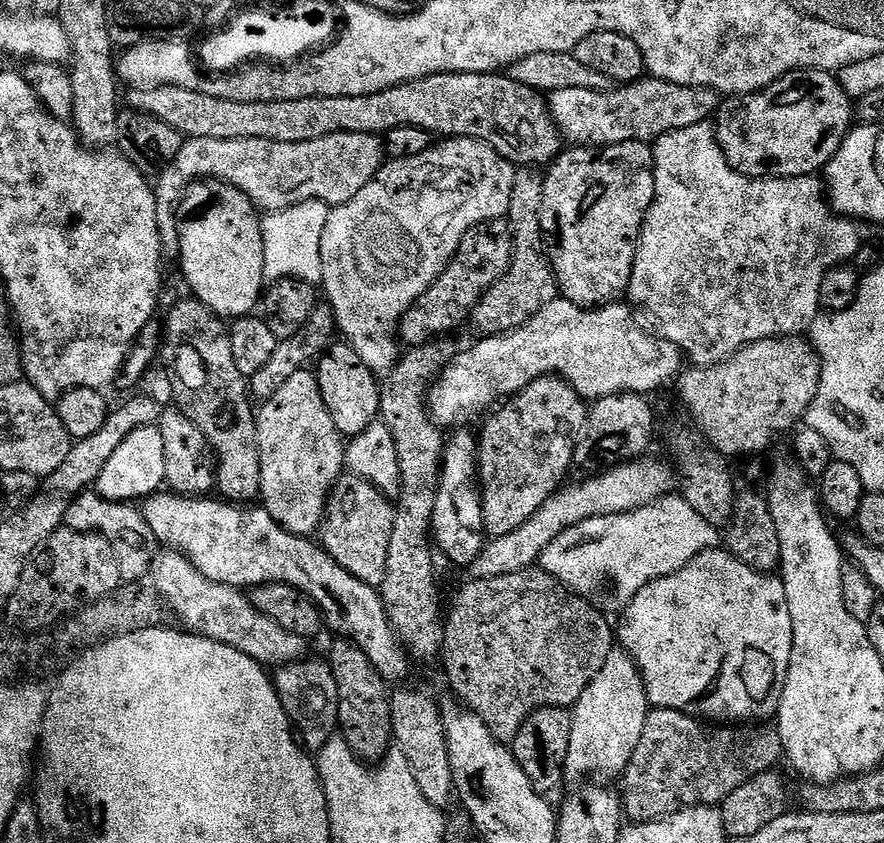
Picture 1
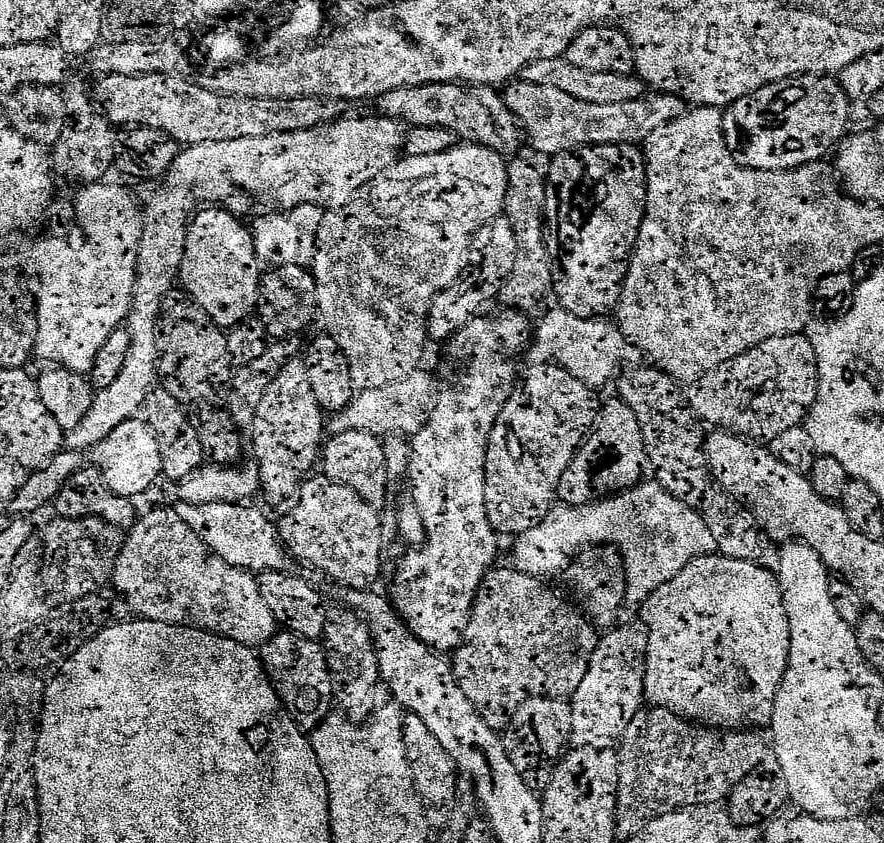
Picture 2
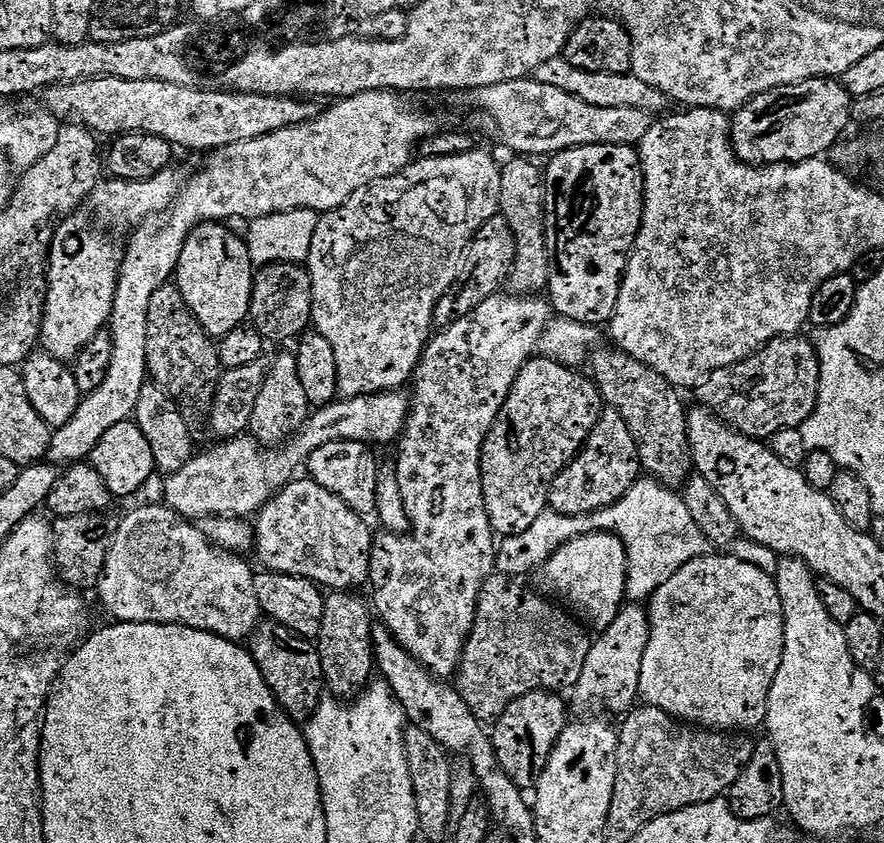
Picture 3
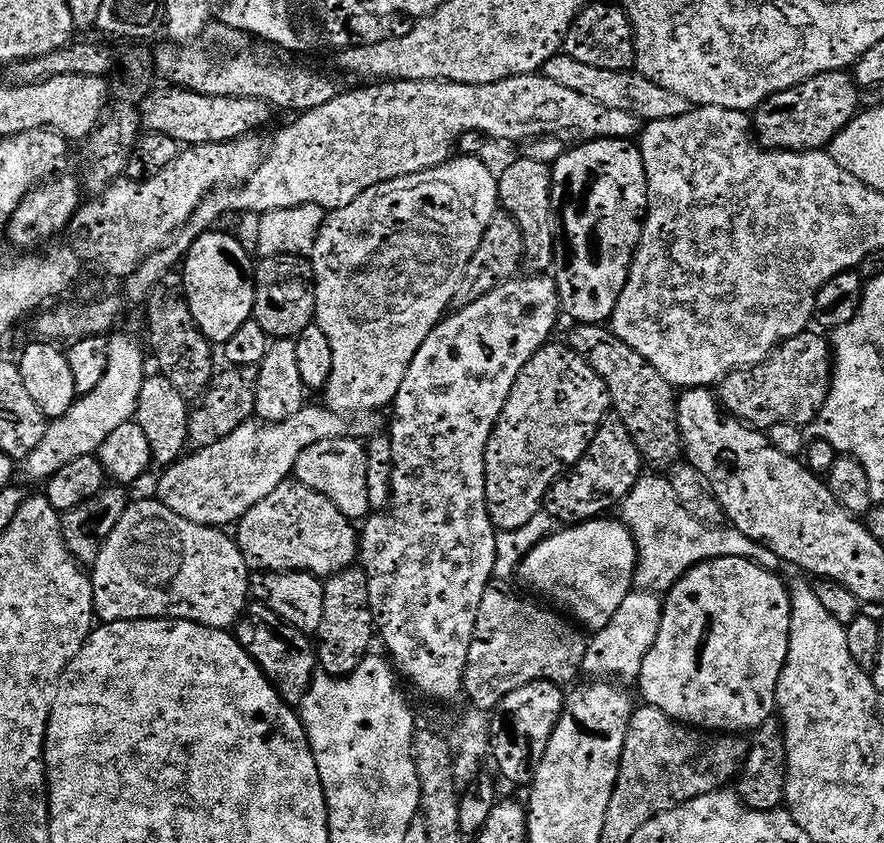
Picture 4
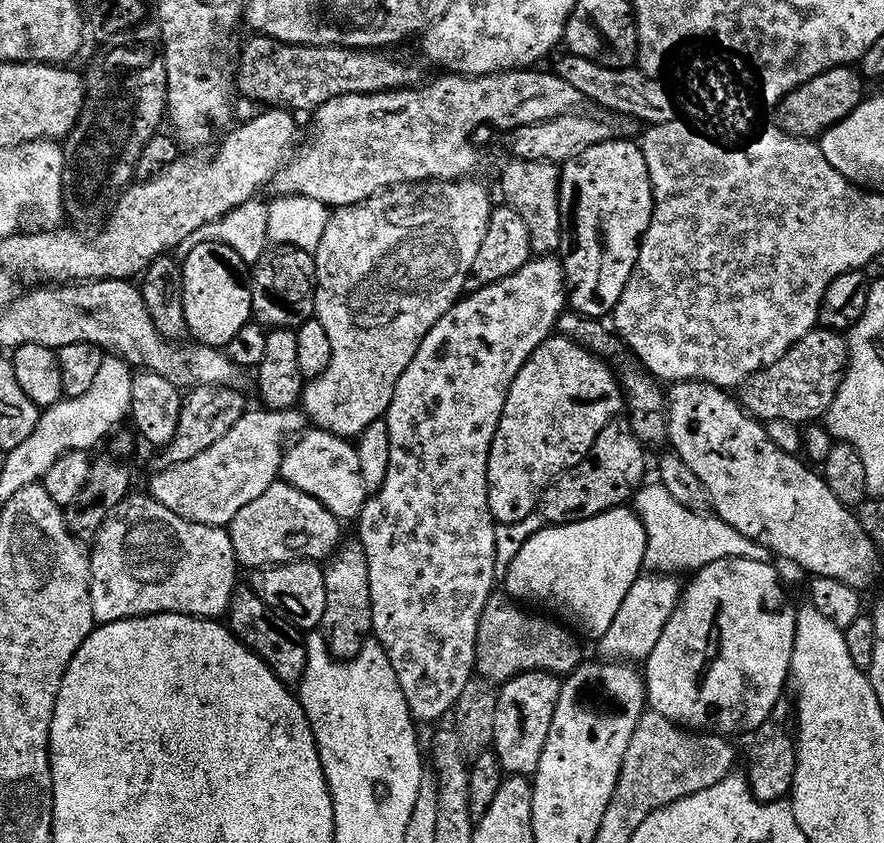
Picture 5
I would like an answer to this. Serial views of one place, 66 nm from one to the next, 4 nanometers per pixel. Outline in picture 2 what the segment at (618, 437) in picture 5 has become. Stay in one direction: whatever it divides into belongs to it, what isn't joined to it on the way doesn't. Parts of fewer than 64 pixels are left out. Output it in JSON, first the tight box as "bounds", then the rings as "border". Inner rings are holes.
{"bounds":[556,398,649,504],"border":[[[613,398],[608,405],[599,409],[596,427],[588,434],[588,439],[580,446],[576,457],[570,462],[566,474],[558,482],[556,491],[559,503],[592,504],[635,488],[645,479],[644,468],[649,467],[648,456],[644,453],[644,439],[640,433],[640,423],[630,410],[630,406],[619,398]],[[616,444],[620,444],[620,448]]]}

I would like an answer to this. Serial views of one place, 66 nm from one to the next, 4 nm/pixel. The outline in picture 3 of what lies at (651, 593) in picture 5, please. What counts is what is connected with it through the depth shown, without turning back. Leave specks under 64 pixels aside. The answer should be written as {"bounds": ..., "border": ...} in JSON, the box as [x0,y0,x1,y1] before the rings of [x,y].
{"bounds":[574,603,652,714],"border":[[[625,603],[614,622],[610,622],[610,626],[599,633],[600,637],[597,635],[593,639],[590,654],[586,654],[582,678],[578,678],[574,689],[575,695],[580,695],[581,702],[602,704],[606,708],[614,705],[620,714],[627,713],[641,699],[642,662],[651,633],[652,625],[647,611],[639,603]]]}

